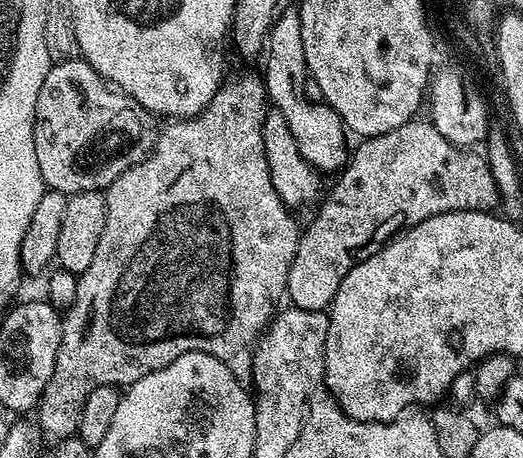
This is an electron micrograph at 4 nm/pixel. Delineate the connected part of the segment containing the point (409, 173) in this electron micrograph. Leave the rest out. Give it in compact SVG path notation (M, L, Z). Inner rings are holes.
M415 118L382 132L378 136L367 136L358 149L349 153L345 168L341 169L338 181L325 193L324 199L317 205L318 213L310 225L301 229L298 238L296 258L288 270L286 296L289 303L300 310L329 309L334 301L340 282L348 270L356 267L361 260L376 254L395 236L416 226L436 214L445 212L488 212L499 207L496 182L486 162L485 155L474 150L463 150L448 142L440 130L426 118Z

